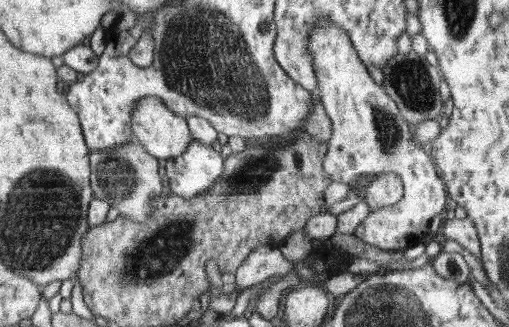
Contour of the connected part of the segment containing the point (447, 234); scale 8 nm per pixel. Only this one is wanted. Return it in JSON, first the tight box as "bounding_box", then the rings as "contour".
{"bounding_box":[438,217,484,269],"contour":[[[470,217],[463,219],[453,218],[443,220],[438,236],[440,239],[451,239],[456,241],[461,247],[466,248],[470,254],[482,265],[484,269],[484,259],[482,259],[482,245],[479,239],[476,222]]]}

